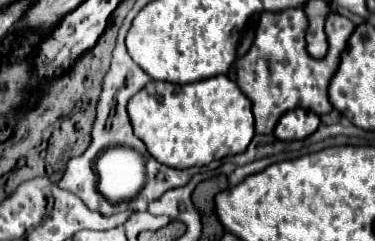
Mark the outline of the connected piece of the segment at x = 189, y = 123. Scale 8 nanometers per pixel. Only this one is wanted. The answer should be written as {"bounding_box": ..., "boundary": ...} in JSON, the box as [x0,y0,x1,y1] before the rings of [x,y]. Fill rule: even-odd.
{"bounding_box":[127,75,255,169],"boundary":[[[227,75],[187,85],[151,81],[131,97],[127,113],[135,135],[143,139],[147,151],[159,163],[179,169],[203,167],[225,155],[243,153],[255,135],[251,101]]]}

